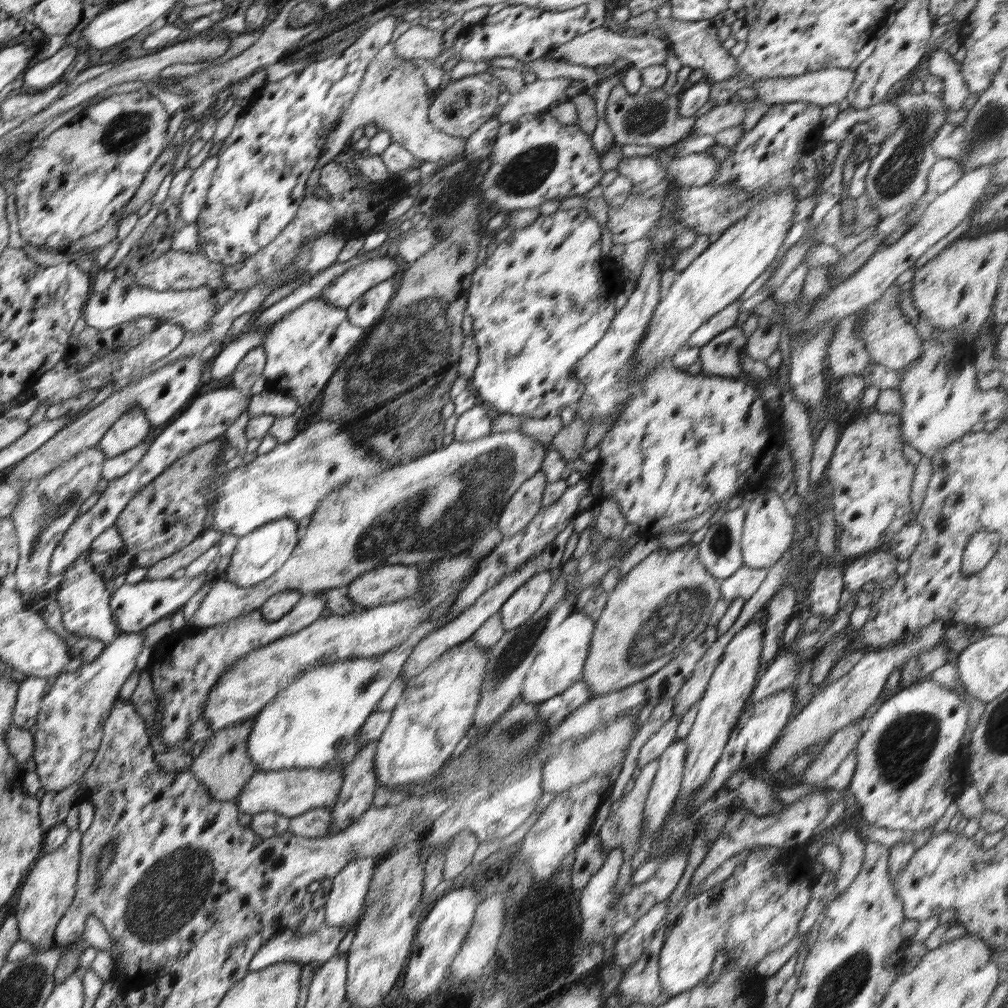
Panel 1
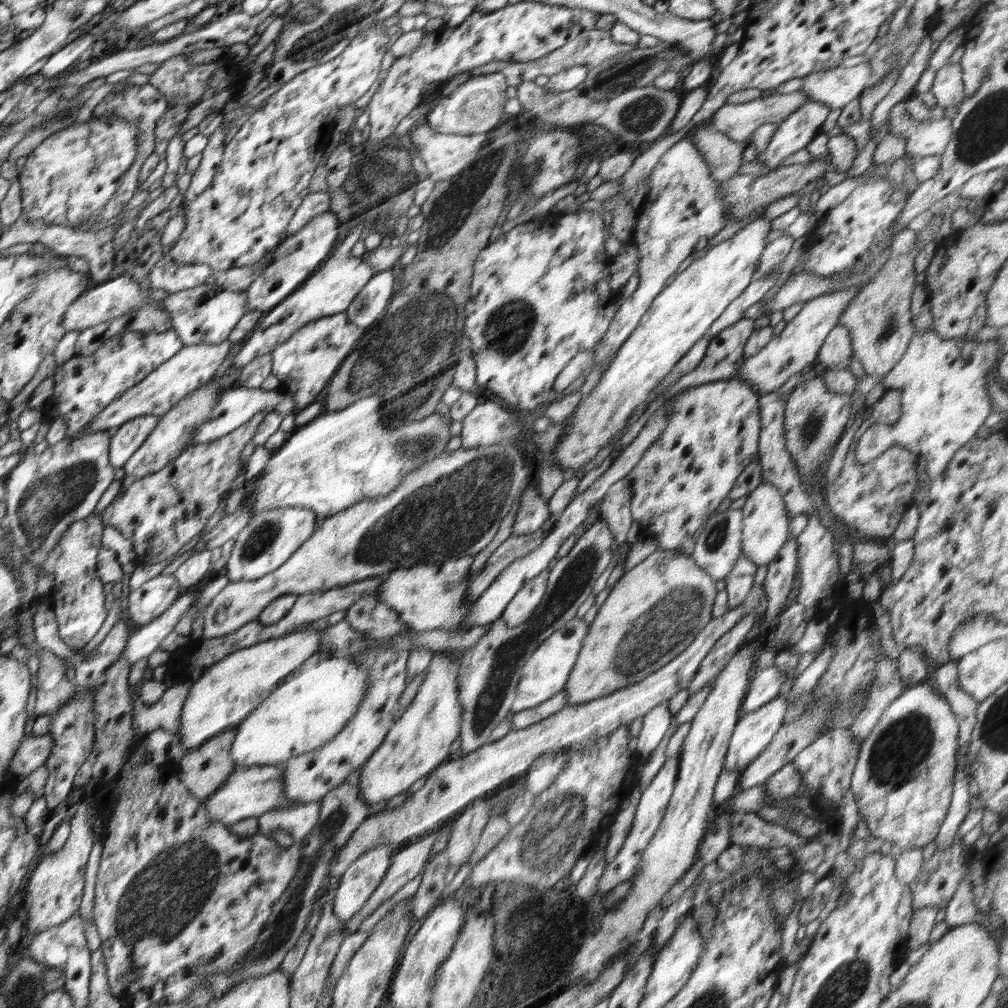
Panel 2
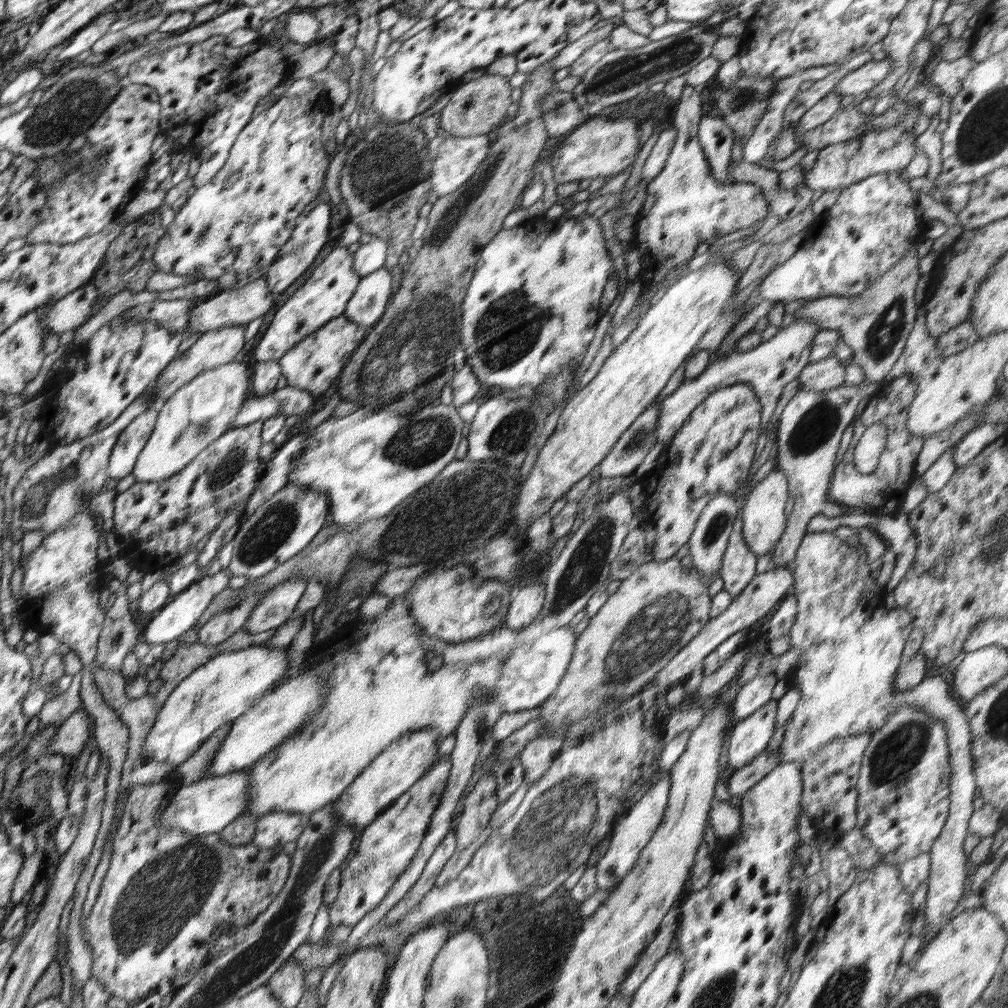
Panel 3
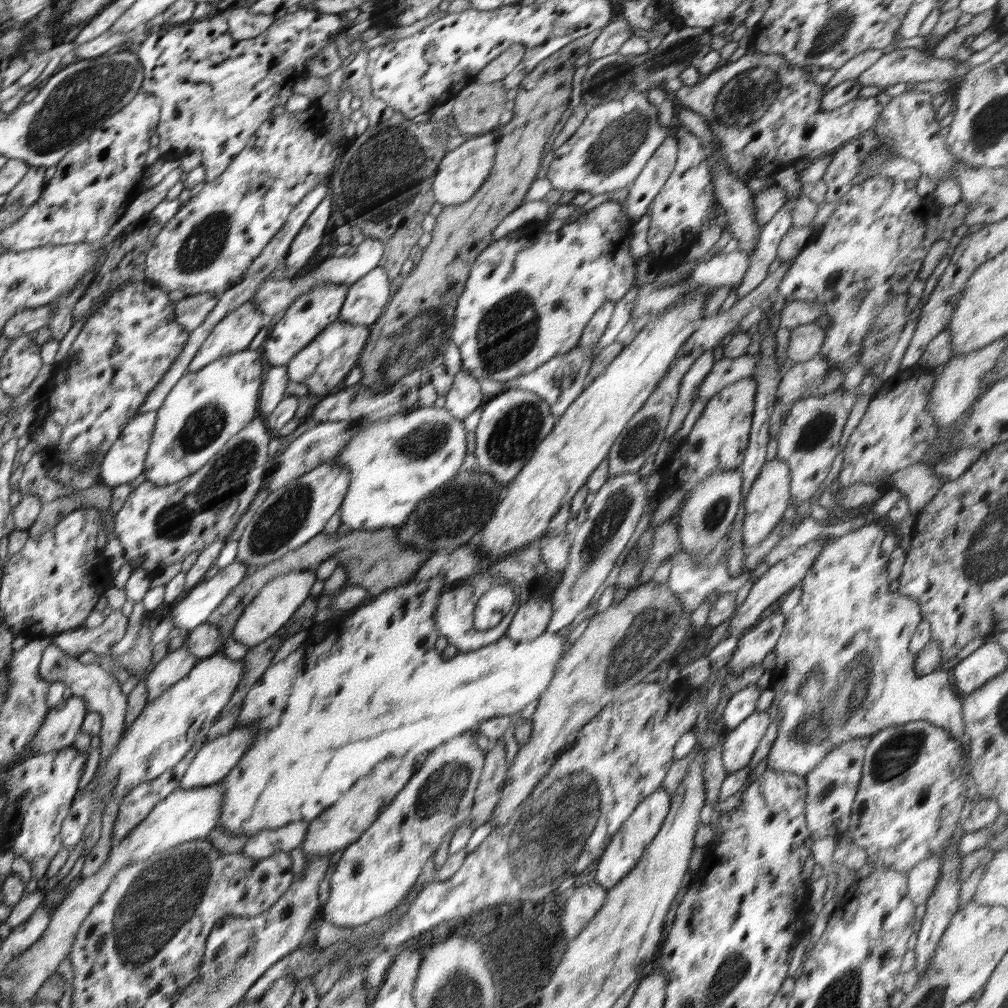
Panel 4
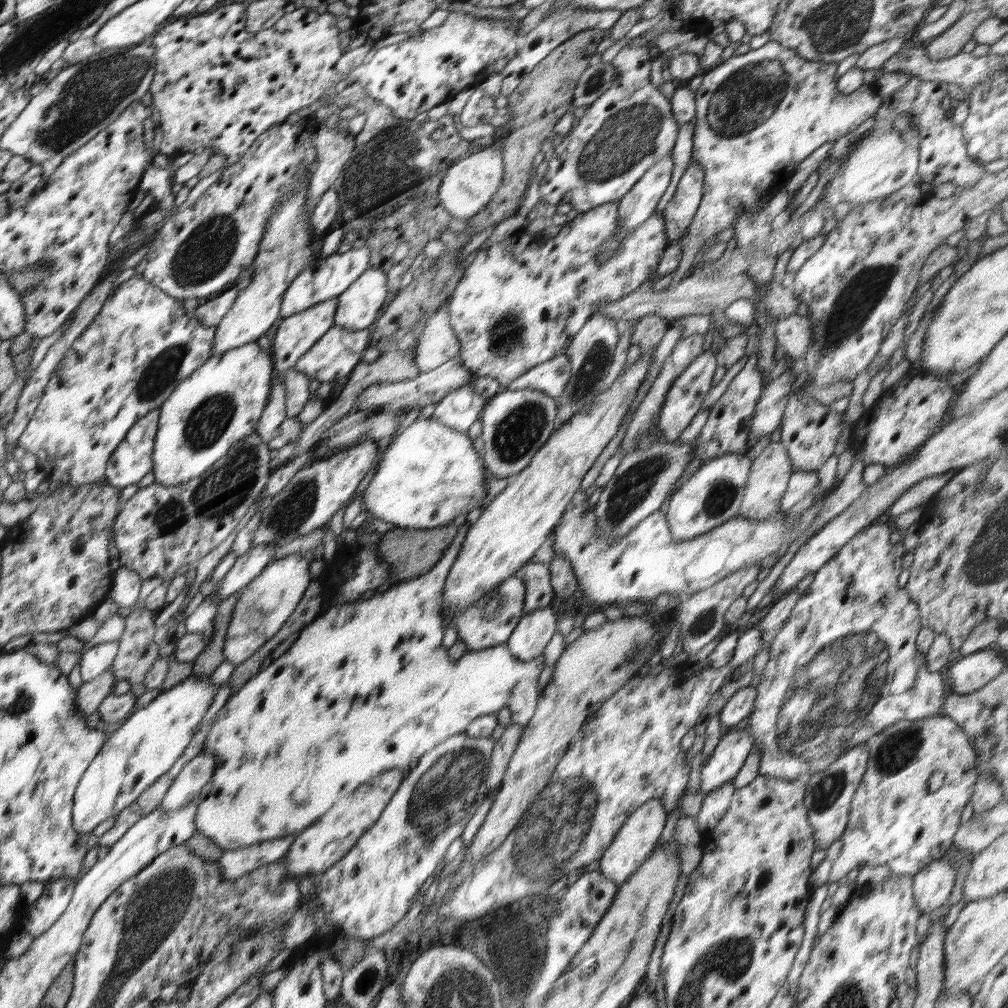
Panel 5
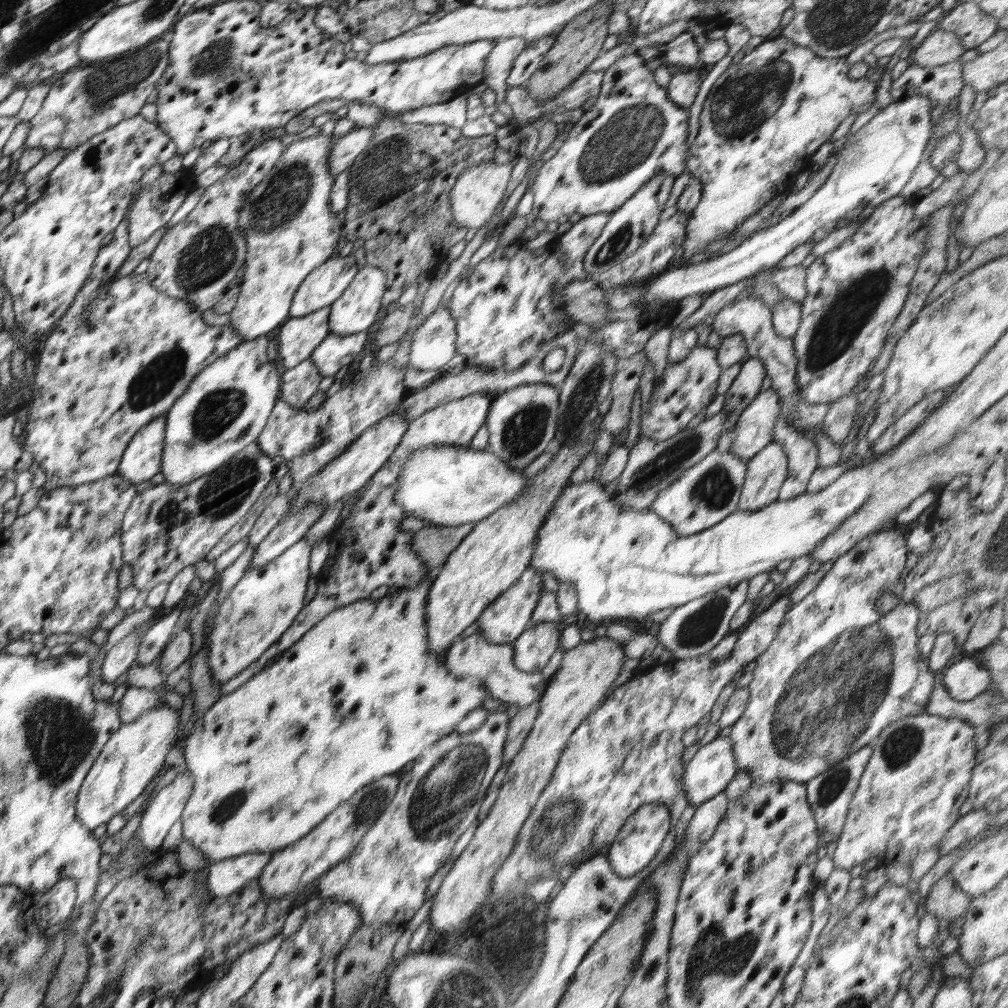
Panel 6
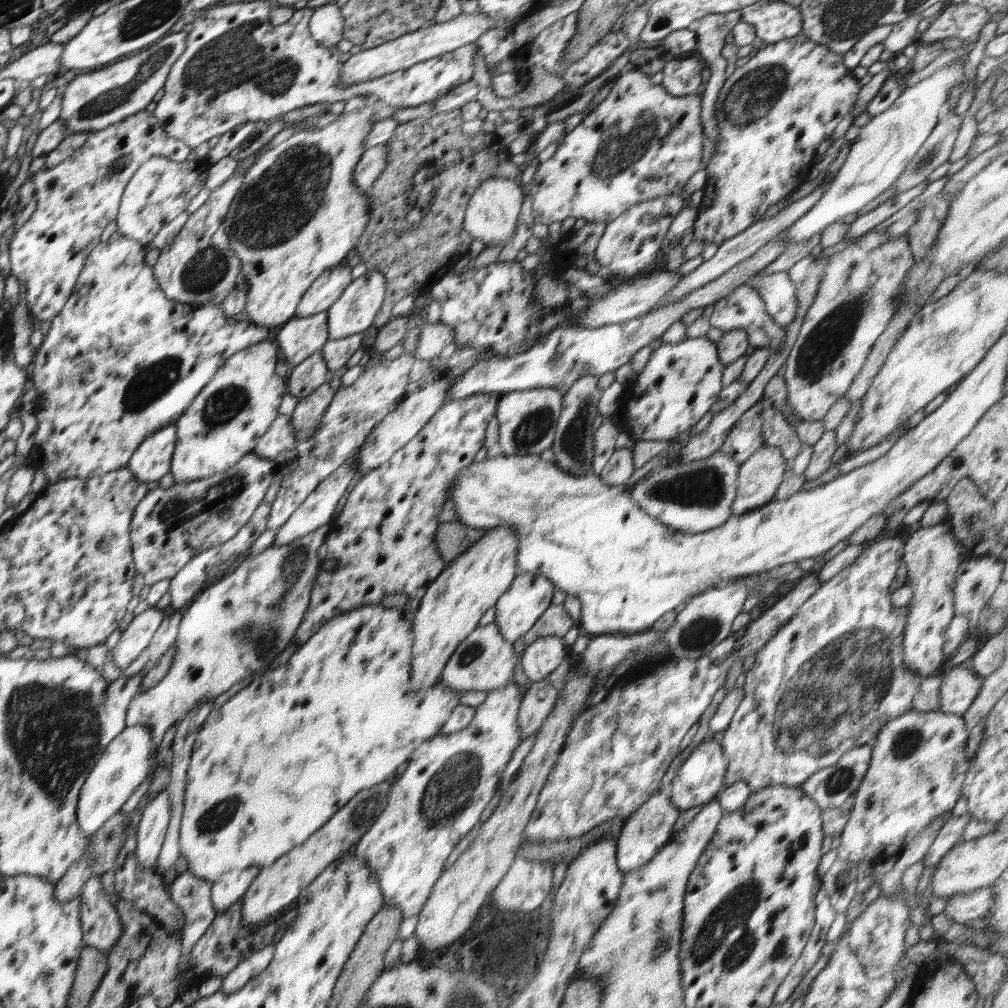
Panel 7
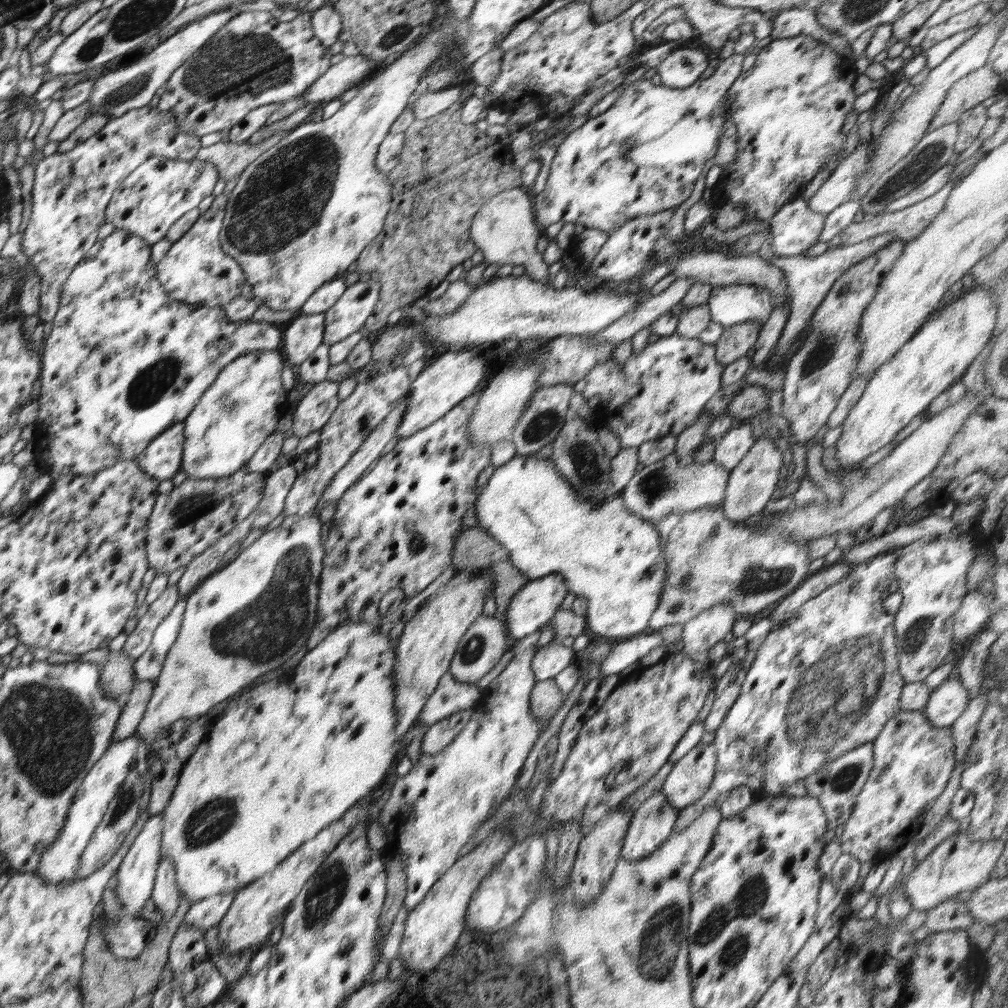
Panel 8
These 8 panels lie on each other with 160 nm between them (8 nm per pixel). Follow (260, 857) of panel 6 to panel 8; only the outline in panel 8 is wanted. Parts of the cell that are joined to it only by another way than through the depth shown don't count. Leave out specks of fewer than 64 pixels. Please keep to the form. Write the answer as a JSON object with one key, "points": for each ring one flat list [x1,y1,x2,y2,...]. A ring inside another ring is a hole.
{"points":[[234,889,192,903,180,925,194,927,195,924,195,927,205,934,209,928,224,918,237,891]]}

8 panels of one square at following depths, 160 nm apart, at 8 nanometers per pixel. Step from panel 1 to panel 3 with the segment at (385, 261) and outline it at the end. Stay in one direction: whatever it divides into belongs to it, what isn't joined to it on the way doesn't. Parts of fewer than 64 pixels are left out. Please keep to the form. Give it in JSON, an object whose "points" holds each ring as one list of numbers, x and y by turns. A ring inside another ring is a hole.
{"points":[[338,245,330,250,330,254,315,268,304,285,298,288,275,313,255,348,257,362,277,361,305,336,343,314,361,279,354,270,353,260,354,255,347,246]]}

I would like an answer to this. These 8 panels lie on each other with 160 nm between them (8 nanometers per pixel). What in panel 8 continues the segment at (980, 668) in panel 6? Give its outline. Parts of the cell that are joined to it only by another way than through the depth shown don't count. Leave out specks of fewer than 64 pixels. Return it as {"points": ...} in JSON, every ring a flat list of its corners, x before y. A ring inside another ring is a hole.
{"points":[[953,674,935,688,922,710,924,718,938,728,950,727,969,704,969,696,962,681]]}

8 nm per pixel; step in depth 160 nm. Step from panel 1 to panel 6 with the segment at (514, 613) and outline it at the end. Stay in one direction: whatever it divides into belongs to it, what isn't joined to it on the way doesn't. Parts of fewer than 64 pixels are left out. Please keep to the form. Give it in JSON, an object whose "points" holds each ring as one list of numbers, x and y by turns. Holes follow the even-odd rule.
{"points":[[541,622,536,624,534,628,529,627,524,630,513,643,514,666,525,673,540,673,552,654,554,654,554,651,560,647,561,632,562,627,551,622]]}

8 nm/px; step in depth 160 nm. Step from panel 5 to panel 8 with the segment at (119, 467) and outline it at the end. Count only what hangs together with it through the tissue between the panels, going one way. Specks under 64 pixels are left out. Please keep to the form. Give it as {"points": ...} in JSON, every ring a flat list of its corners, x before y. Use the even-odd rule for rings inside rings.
{"points":[[177,422,154,438,154,444,136,458,141,470,159,481,172,479,182,466,183,430,184,423]]}

